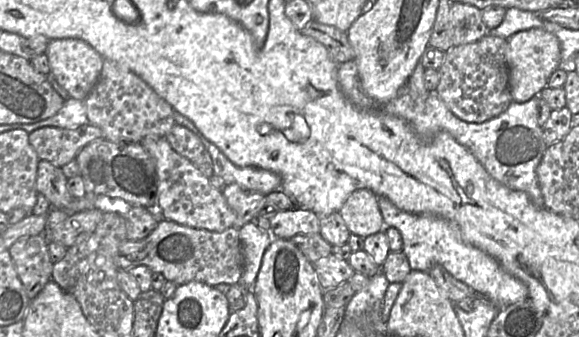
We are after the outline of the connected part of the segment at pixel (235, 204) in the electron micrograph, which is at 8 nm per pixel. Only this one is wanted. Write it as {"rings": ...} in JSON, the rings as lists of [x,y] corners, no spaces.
{"rings":[[[236,183],[226,184],[223,195],[235,215],[234,227],[239,229],[258,216],[266,199],[266,195],[245,189]]]}

